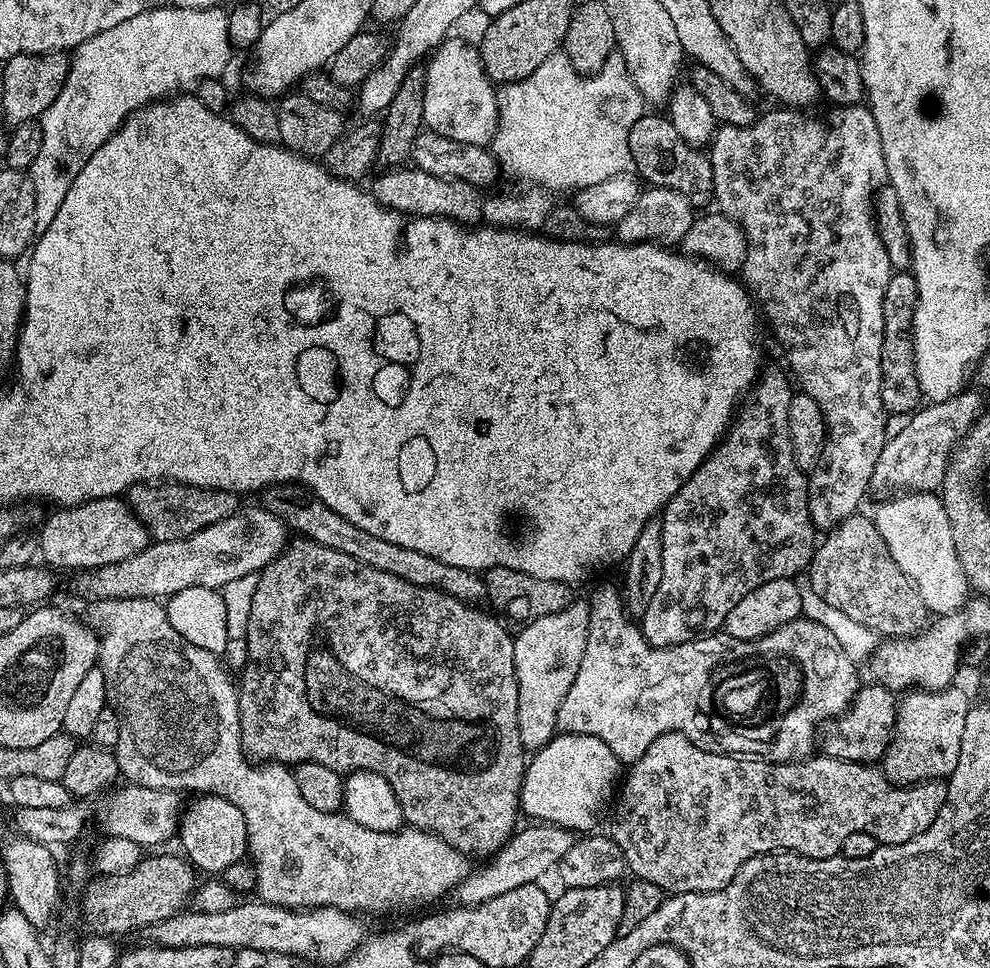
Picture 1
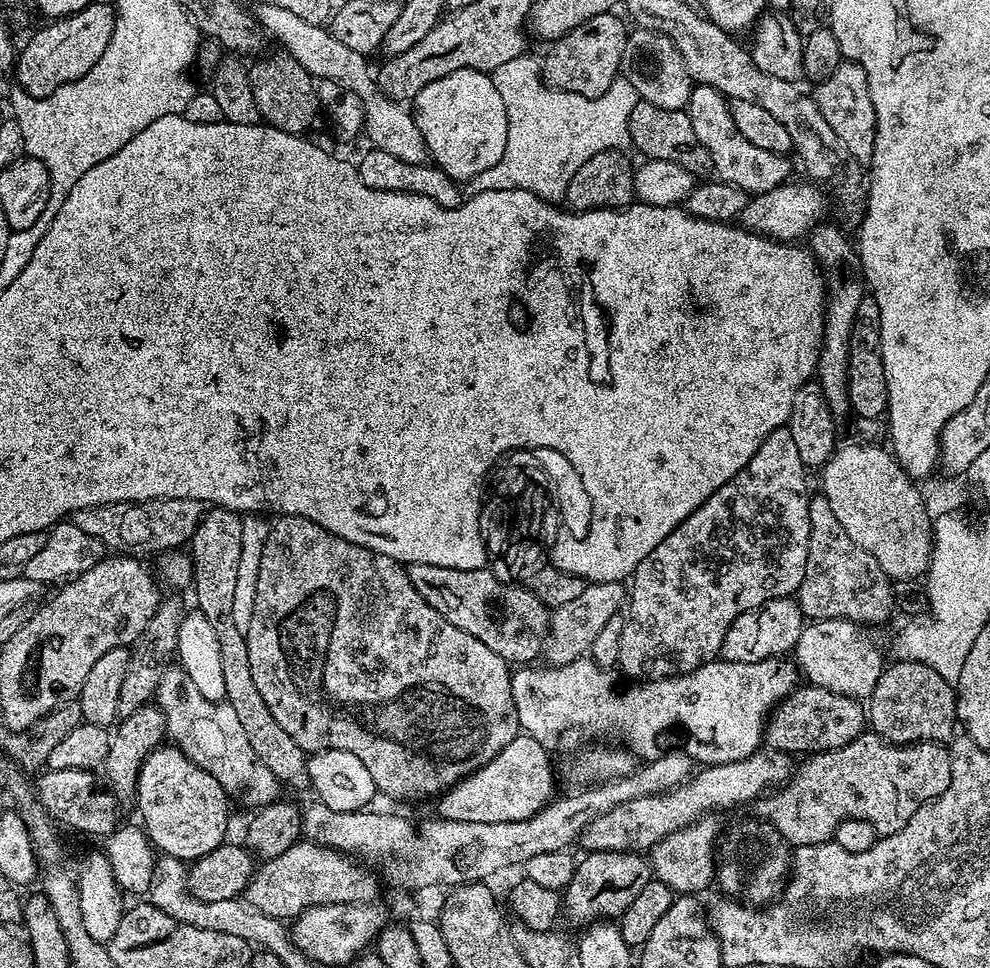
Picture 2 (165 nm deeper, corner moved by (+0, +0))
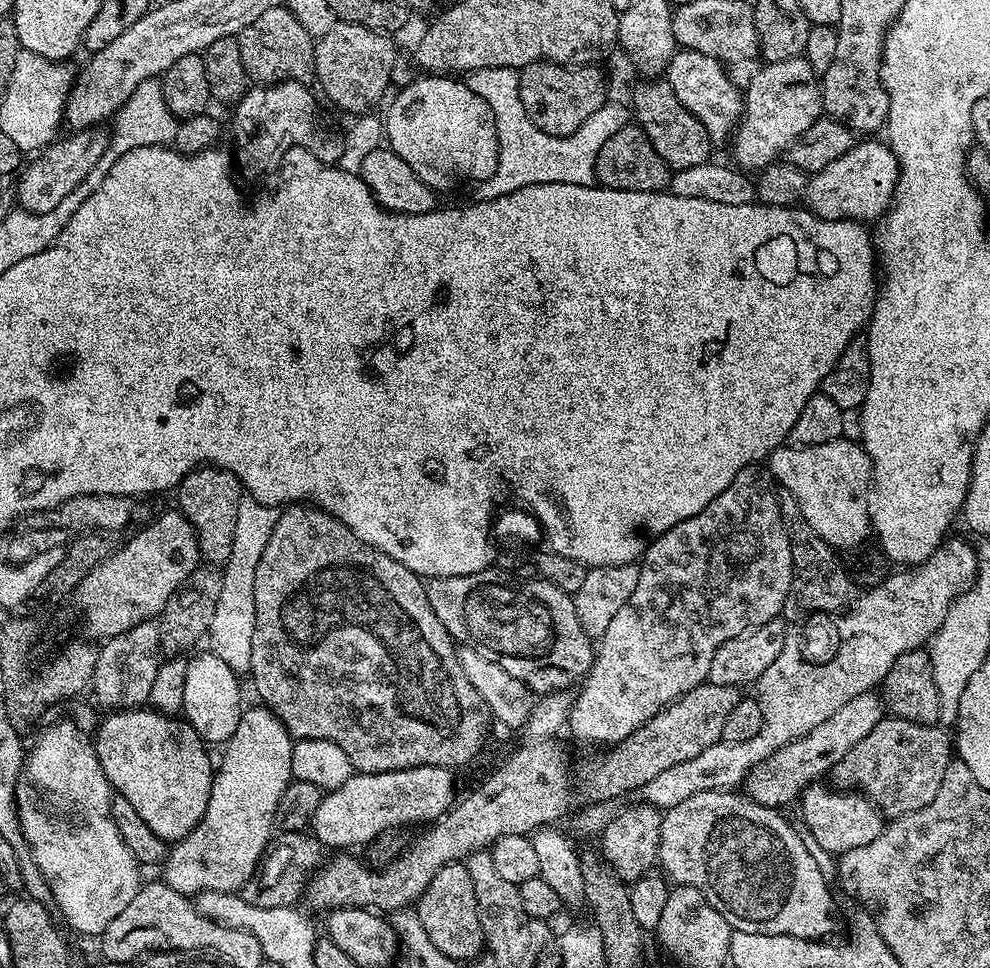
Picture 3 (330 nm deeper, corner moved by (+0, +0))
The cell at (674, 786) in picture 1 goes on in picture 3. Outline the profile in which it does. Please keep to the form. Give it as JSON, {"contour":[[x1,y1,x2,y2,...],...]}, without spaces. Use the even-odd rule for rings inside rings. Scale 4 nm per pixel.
{"contour":[[883,718,874,726,870,734,862,741,855,743,846,756,830,771,831,783,840,790,851,790,865,796,880,811,881,817,895,818,905,816,914,810,922,810,938,794,938,786,942,786,942,774,946,774,948,761,953,759,954,744,944,732,943,727,936,724,919,724,909,720]]}

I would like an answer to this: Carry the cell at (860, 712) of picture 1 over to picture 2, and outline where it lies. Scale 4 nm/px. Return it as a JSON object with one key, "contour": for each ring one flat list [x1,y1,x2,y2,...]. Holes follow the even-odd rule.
{"contour":[[798,686,772,709,764,725,764,744,773,753,815,754,846,746,865,731,866,708,861,701,819,686]]}

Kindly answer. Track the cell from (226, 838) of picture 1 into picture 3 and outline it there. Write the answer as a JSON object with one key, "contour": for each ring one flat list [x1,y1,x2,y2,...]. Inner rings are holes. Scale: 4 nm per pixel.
{"contour":[[148,706,112,710,105,716,108,717,99,721,94,733,94,743,96,757,113,793,126,798,126,802,134,806,134,811,140,815,142,822,146,822,146,826,150,826,150,830,154,830,158,838,165,842,177,842,186,838,198,826,210,799,214,760,208,757,209,749,205,741,200,739,200,735,187,720,166,716]]}

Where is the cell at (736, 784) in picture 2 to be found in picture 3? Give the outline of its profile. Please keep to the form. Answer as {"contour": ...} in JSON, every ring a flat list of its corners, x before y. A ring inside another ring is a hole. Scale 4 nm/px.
{"contour":[[875,691,852,698,810,734,780,747,766,762,754,766,744,781,745,795,767,808,779,809,791,801,793,803,807,787,821,779,820,776,825,777,883,718,883,701]]}

